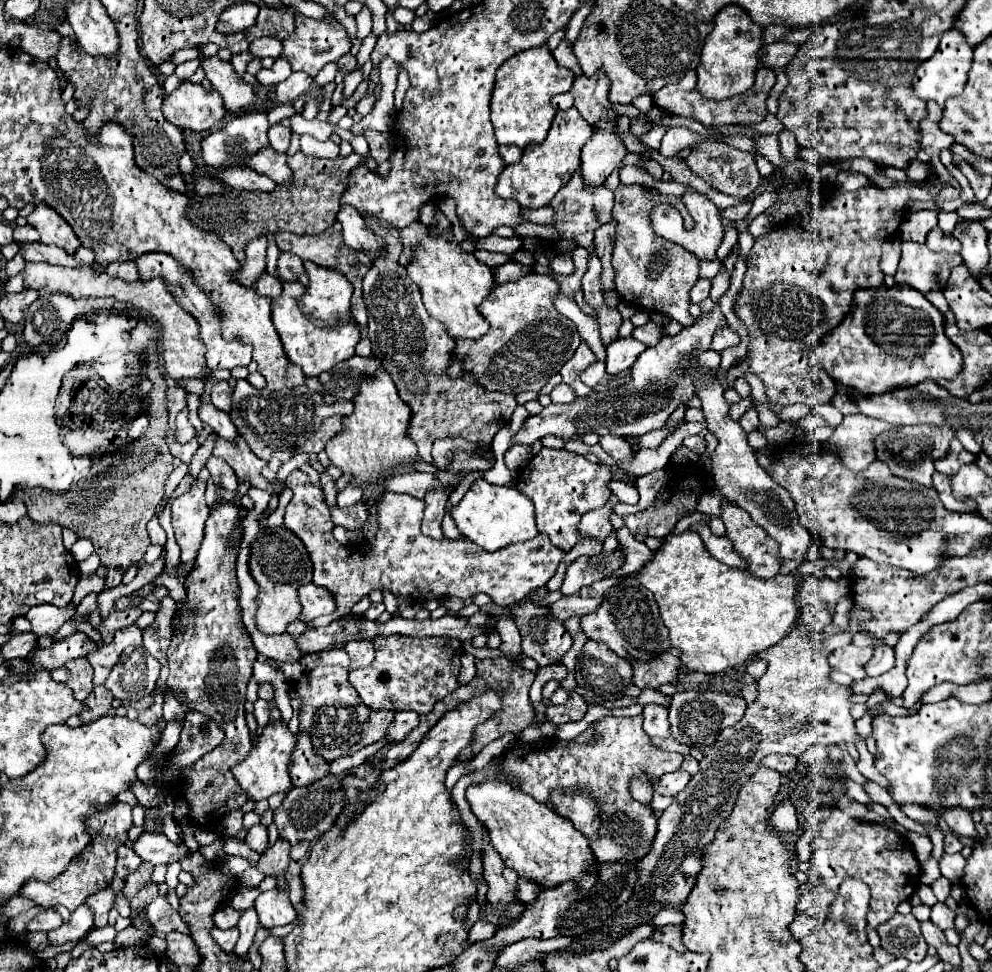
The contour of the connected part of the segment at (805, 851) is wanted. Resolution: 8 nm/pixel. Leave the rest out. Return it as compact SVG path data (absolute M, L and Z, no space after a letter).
M808 827L802 836L797 840L794 846L795 854L800 862L810 860L812 856L812 850L810 848L810 842L816 835L817 831L812 831L812 827Z

